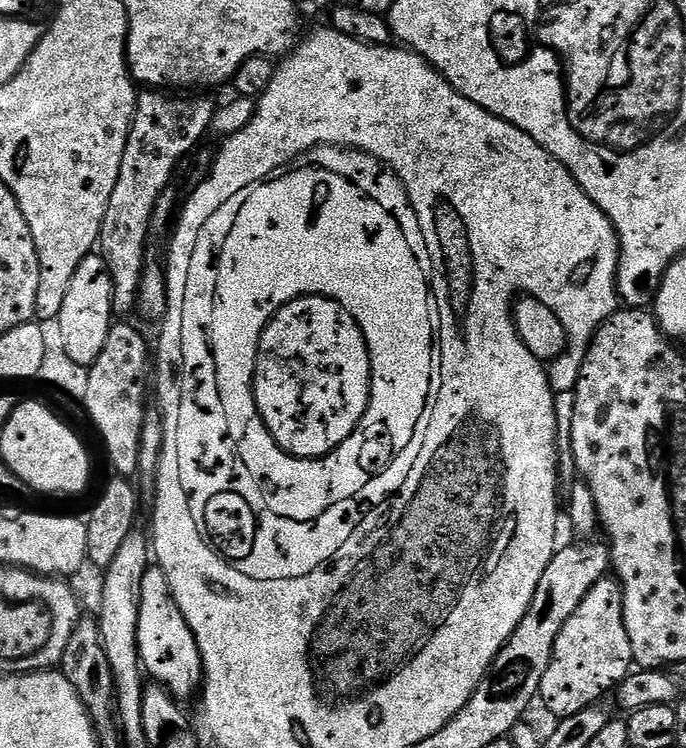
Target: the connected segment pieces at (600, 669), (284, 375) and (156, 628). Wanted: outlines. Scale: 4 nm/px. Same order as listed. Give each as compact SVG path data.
M605 578L582 598L582 606L578 606L578 610L570 614L570 622L562 626L562 634L558 634L558 642L554 642L550 666L546 666L546 678L542 678L539 699L544 700L549 714L555 718L578 714L583 708L593 707L599 696L608 691L609 695L633 668L624 621L624 591L619 580Z
M301 296L280 308L260 336L253 380L255 404L271 436L285 453L318 460L352 436L364 419L371 396L371 378L368 343L350 312L324 296Z
M150 566L142 578L142 602L138 610L138 650L140 663L155 683L162 685L177 701L185 702L192 691L199 689L204 674L204 663L198 650L198 642L182 618L182 610L172 597L172 587L166 574L158 566Z

